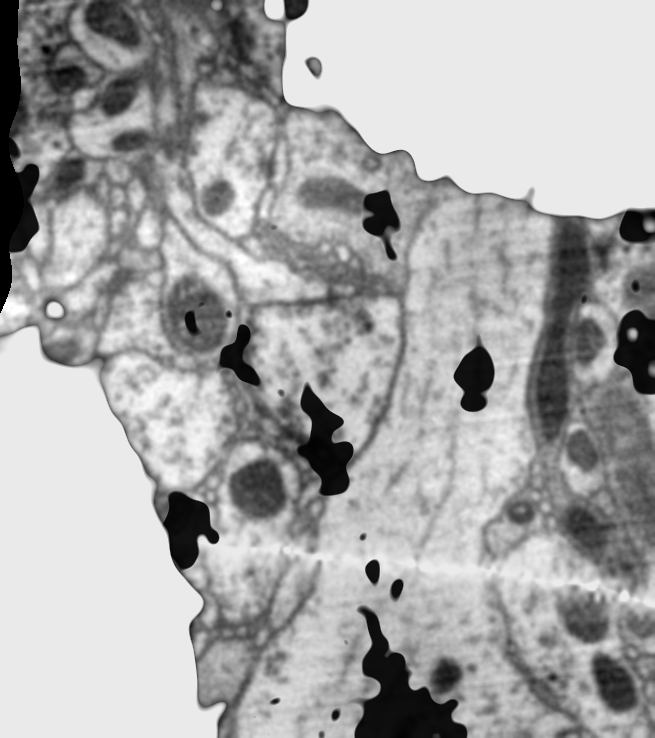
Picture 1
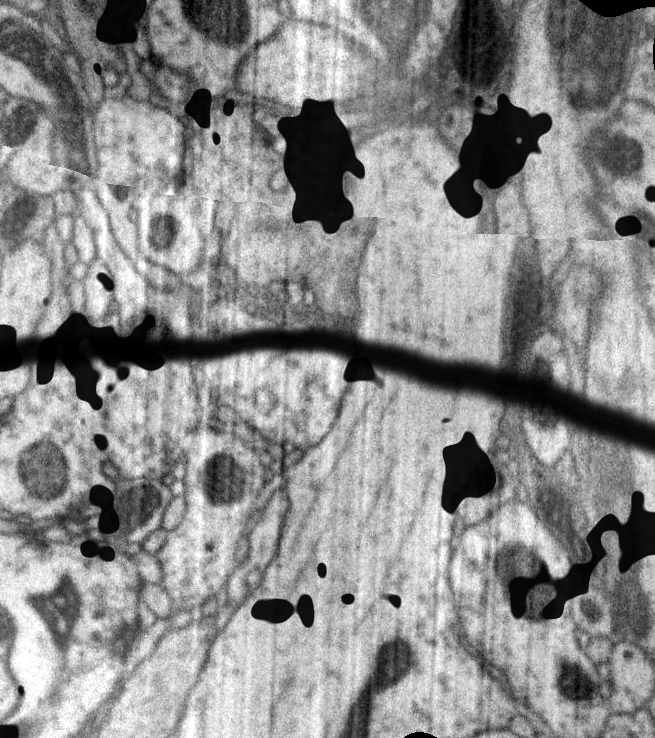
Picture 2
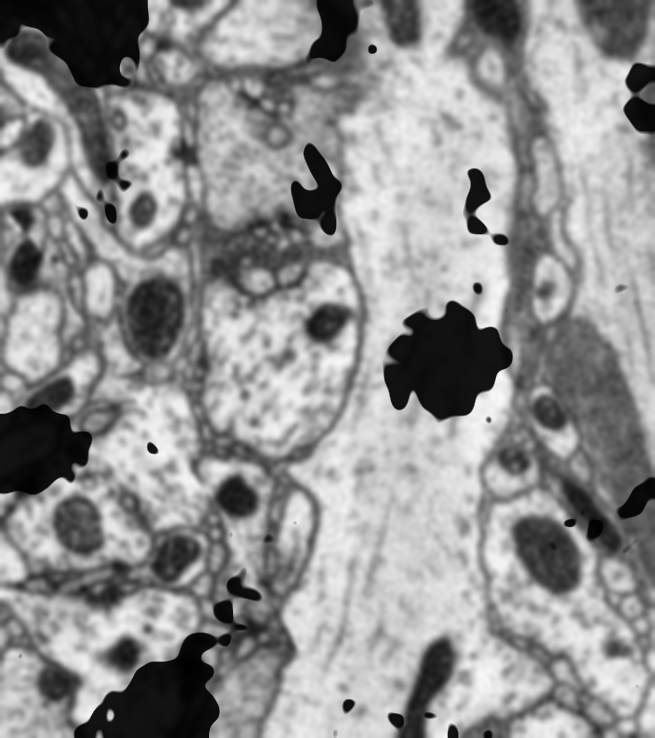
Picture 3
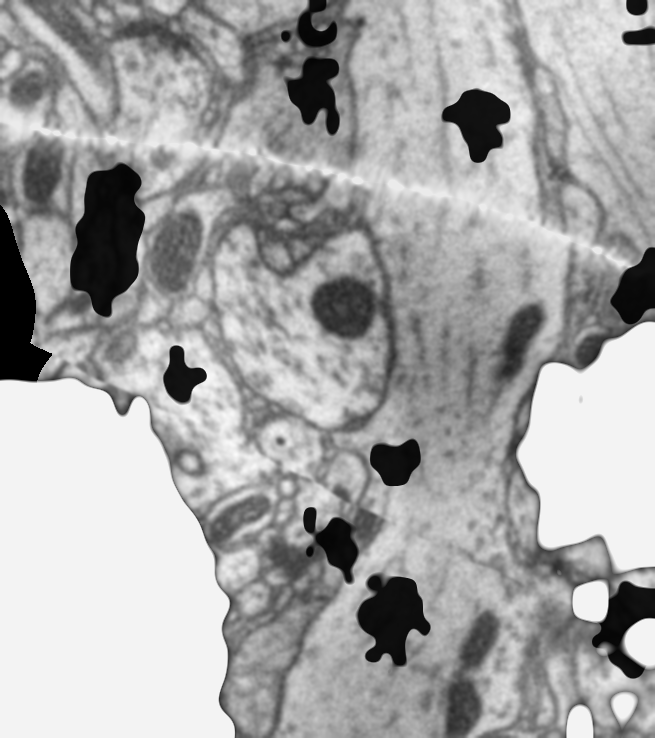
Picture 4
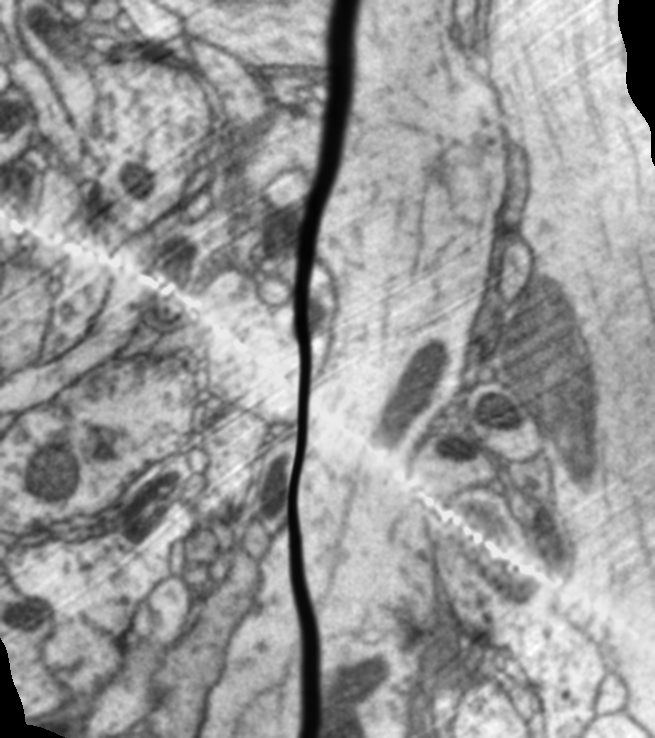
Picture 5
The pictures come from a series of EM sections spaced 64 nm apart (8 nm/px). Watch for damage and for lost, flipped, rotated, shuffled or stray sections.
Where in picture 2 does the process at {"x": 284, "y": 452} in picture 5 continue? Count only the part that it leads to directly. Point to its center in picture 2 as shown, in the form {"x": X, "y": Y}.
{"x": 265, "y": 535}

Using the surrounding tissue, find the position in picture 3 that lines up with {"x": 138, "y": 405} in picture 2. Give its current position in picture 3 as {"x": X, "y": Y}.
{"x": 160, "y": 466}

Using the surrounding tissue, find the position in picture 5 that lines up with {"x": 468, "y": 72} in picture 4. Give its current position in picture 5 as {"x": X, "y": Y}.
{"x": 438, "y": 156}

